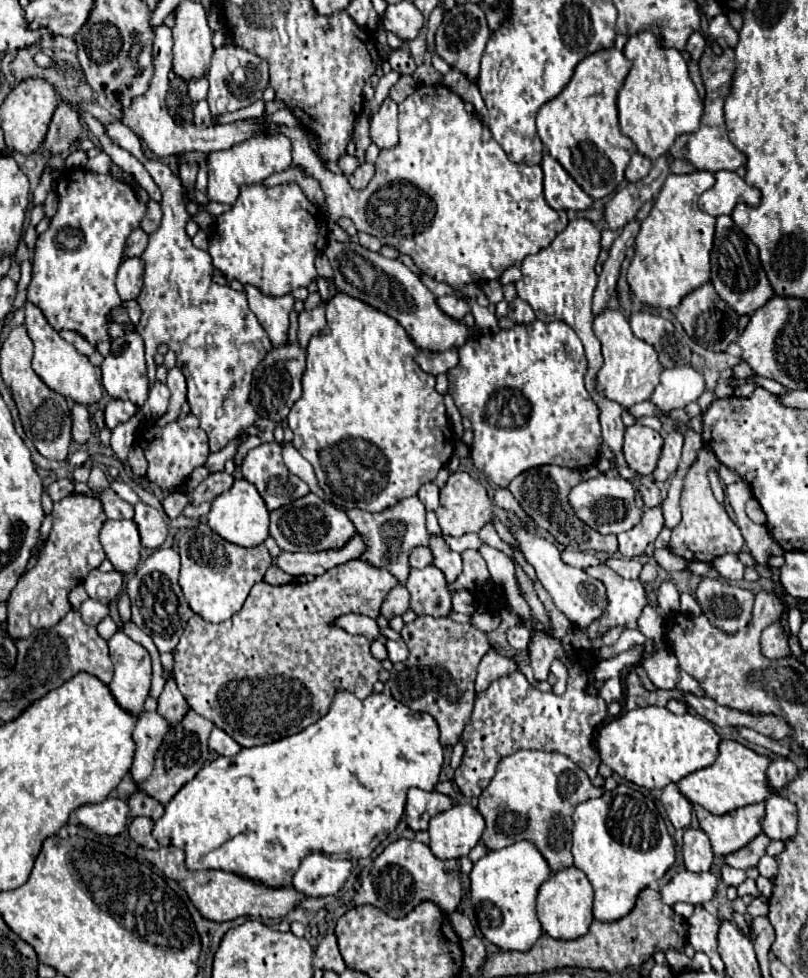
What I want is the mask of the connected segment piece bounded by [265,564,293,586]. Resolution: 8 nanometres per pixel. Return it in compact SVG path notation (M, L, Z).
M275 564L265 572L265 580L269 582L269 584L273 584L273 586L279 586L279 584L287 584L287 582L291 582L293 578L289 576L289 574L285 574L283 570L279 570Z

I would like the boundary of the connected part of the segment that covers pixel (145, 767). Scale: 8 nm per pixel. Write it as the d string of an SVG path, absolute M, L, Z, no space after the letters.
M141 712L133 730L135 740L135 758L131 774L135 782L145 780L153 770L153 758L157 748L163 742L163 736L169 732L167 720L159 712Z

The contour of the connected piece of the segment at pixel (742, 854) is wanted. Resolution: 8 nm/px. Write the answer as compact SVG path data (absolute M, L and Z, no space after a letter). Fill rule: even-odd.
M759 834L751 844L747 844L745 848L741 848L739 852L731 854L725 858L725 862L733 868L741 868L741 870L749 870L755 868L761 860L761 856L765 856L765 850L769 846L771 838L767 838L767 834Z

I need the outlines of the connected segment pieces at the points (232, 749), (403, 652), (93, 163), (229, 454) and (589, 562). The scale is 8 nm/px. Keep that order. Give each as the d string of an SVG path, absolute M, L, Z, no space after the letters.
M217 726L211 730L209 748L215 750L217 754L221 754L221 756L235 756L241 750L241 746L225 730L221 730Z
M387 640L387 642L385 642L385 648L387 648L387 652L389 652L389 660L391 660L391 662L401 662L401 660L405 660L407 654L409 654L409 650L407 650L407 646L405 646L403 640Z
M103 150L95 158L89 158L87 164L85 164L87 170L97 172L97 174L109 174L111 172L111 166L113 166L113 162L111 162L111 158Z
M241 436L241 438L233 440L233 442L229 442L229 444L227 444L225 448L221 448L219 452L213 452L213 454L207 458L205 468L207 468L209 472L221 472L221 470L223 470L225 460L227 460L227 458L233 458L233 454L235 454L237 446L239 446L243 440L245 440L245 436Z
M563 550L561 552L561 560L565 564L577 566L577 568L585 568L585 566L599 566L601 560L593 554L585 554L585 552L573 552L573 550Z

